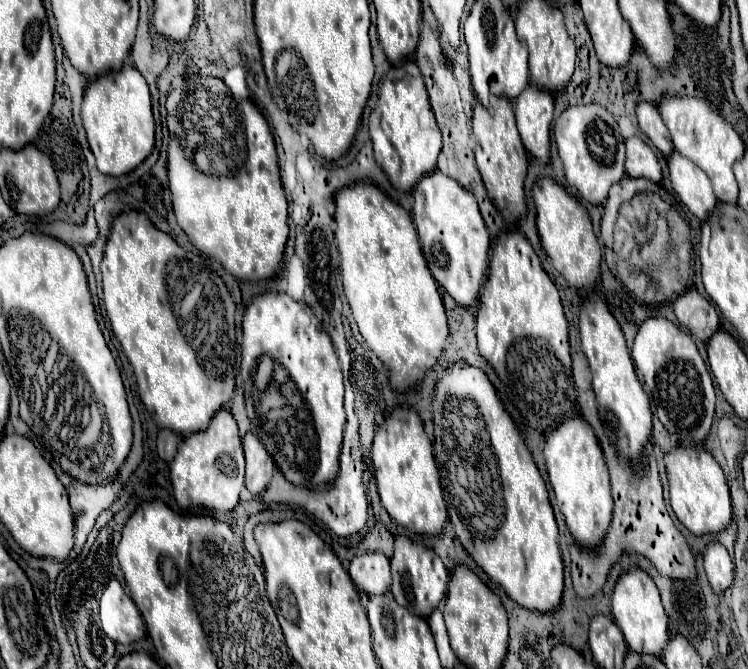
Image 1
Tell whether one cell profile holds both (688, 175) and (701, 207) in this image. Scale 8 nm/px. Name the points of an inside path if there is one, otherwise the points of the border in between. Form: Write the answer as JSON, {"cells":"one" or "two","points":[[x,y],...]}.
{"cells":"one","points":[[700,207]]}

